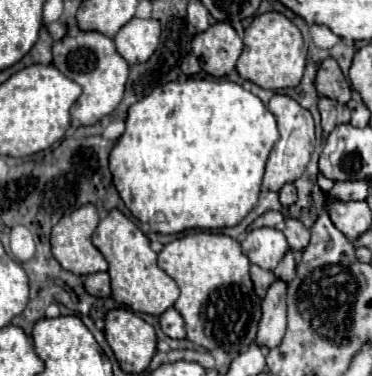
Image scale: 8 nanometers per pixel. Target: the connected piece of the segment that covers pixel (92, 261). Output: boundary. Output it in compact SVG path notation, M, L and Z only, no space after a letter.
M83 205L75 209L71 215L65 215L51 233L51 253L61 263L65 271L71 271L75 275L89 275L97 271L107 271L107 261L99 253L99 249L91 243L91 235L99 223L99 215L95 205Z

